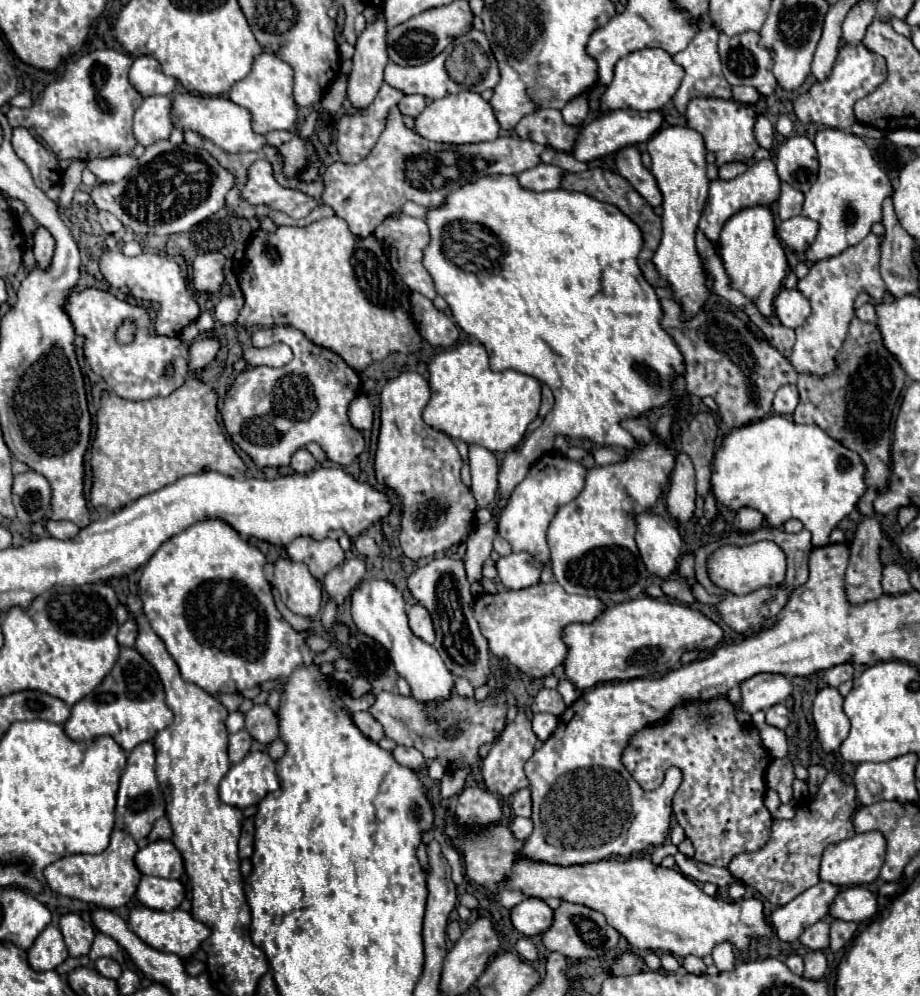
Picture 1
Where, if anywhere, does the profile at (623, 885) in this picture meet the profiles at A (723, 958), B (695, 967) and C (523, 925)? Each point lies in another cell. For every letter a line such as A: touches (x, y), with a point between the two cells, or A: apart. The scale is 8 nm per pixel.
A: touches (722, 942)
B: touches (692, 954)
C: touches (536, 897)

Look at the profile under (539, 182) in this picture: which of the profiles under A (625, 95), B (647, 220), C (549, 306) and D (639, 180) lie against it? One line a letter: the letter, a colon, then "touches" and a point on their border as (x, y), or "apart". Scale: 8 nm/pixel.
A: apart
B: touches (562, 179)
C: touches (535, 190)
D: apart

